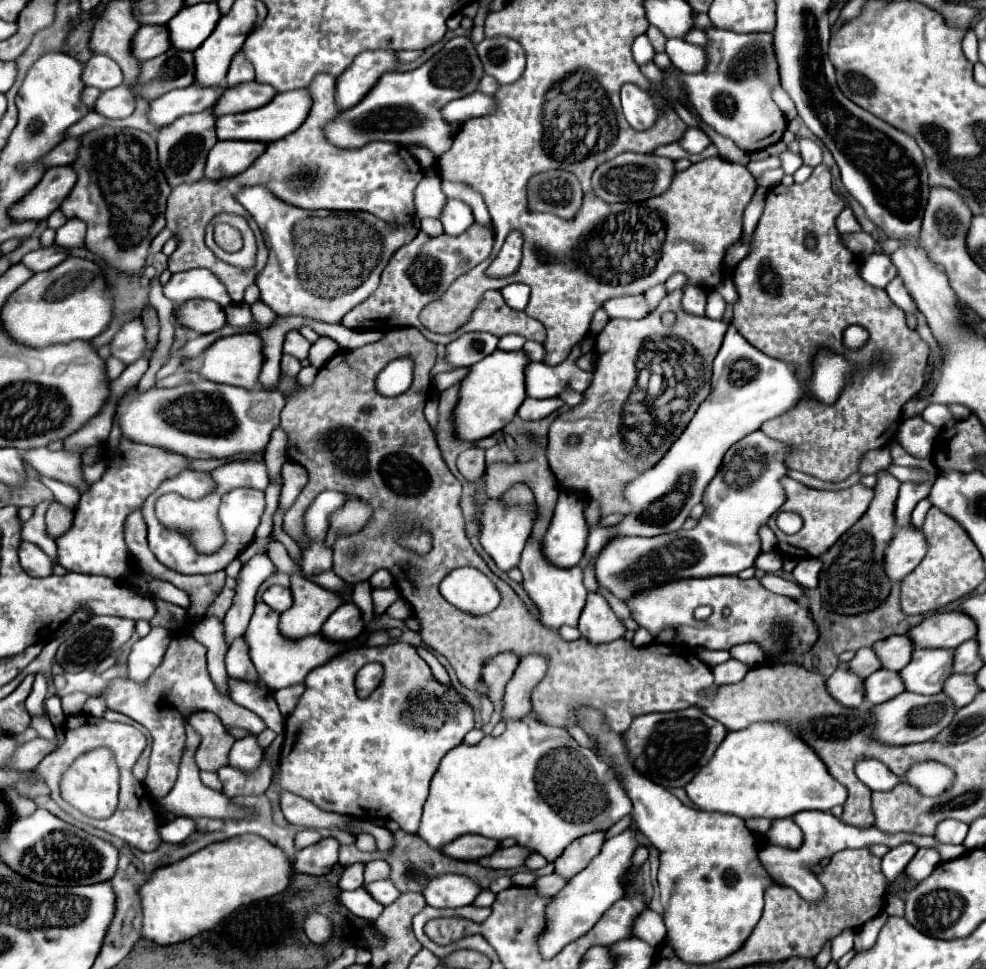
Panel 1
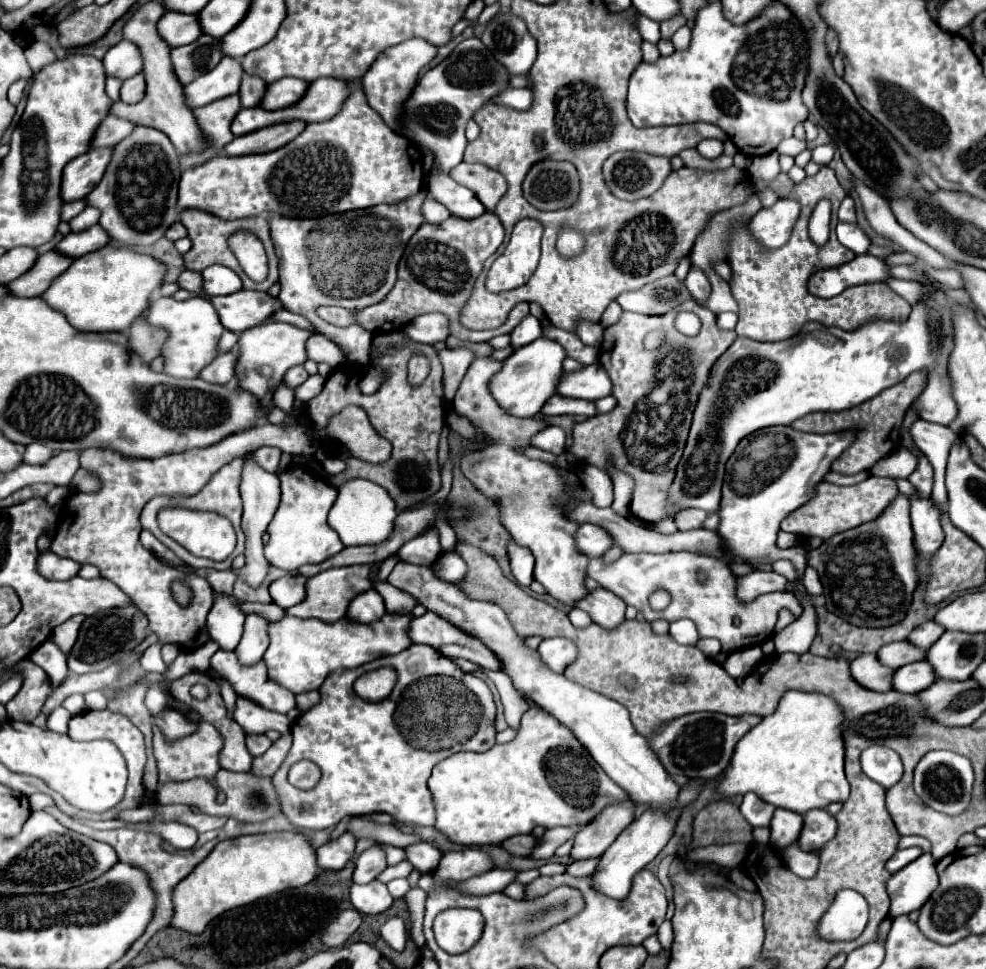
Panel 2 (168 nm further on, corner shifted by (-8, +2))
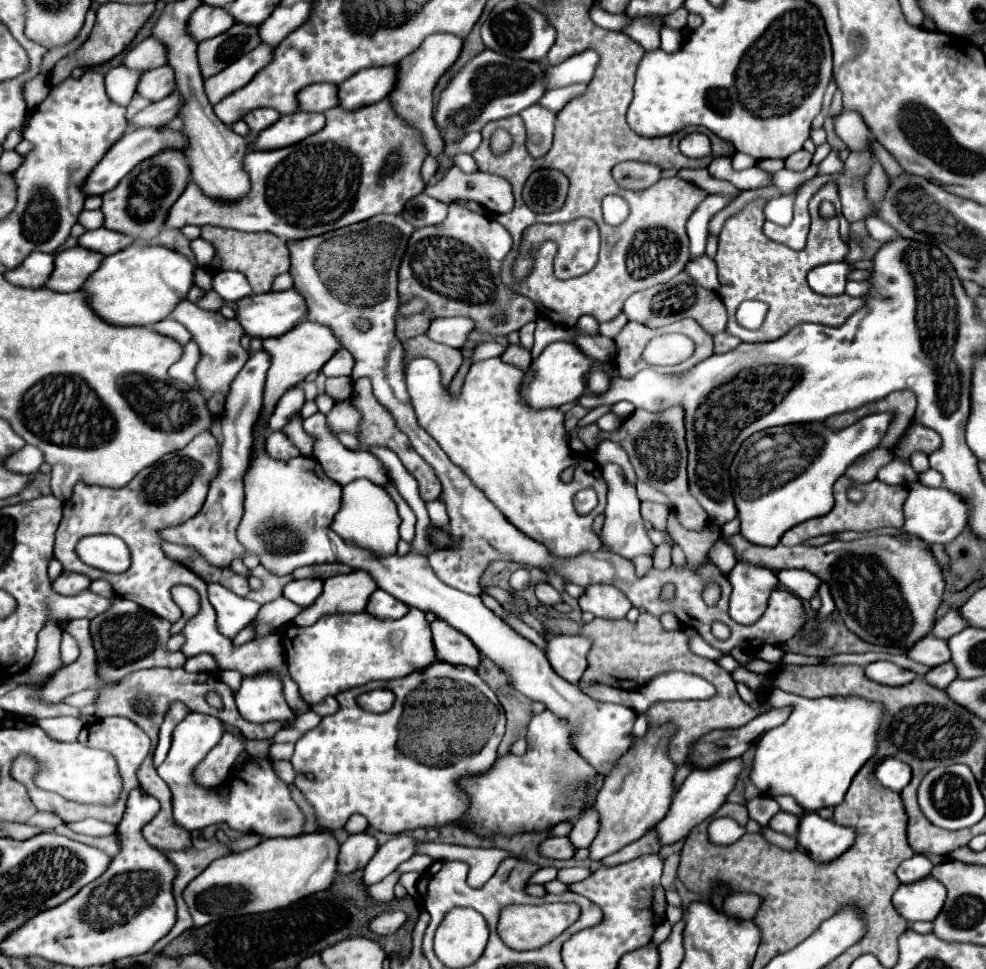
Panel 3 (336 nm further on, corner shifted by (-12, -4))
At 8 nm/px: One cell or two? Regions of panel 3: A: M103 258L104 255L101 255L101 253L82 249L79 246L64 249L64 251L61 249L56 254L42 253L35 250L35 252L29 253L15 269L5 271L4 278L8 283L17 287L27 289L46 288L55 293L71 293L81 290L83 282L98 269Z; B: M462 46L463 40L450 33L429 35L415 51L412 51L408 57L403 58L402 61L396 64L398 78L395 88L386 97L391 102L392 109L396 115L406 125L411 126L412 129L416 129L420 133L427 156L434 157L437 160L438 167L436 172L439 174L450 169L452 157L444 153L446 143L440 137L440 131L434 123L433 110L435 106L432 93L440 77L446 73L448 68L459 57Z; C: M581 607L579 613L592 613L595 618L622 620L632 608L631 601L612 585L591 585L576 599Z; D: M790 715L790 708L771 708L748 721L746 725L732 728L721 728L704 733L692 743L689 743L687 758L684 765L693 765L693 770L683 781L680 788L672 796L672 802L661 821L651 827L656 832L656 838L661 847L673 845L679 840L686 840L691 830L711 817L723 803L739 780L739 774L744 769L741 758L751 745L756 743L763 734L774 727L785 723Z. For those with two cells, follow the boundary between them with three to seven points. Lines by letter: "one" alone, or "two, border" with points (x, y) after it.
A: two, border (55, 254), (52, 271), (42, 284), (43, 287)
B: one
C: one
D: two, border (739, 758), (730, 759), (716, 767), (693, 770)

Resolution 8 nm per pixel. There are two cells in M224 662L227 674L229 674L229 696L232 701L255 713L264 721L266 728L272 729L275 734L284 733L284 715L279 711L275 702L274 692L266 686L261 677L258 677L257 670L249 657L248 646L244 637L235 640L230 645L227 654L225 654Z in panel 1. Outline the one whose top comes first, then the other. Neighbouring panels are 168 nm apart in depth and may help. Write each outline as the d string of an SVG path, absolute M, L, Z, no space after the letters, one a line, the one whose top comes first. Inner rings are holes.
M244 637L235 640L230 645L227 654L225 654L224 662L229 678L250 681L250 683L255 683L261 688L270 689L266 686L265 681L258 677L257 670L249 657L248 646Z
M229 678L229 696L234 701L252 711L264 721L266 728L275 734L284 733L284 715L275 702L274 692L250 681Z

